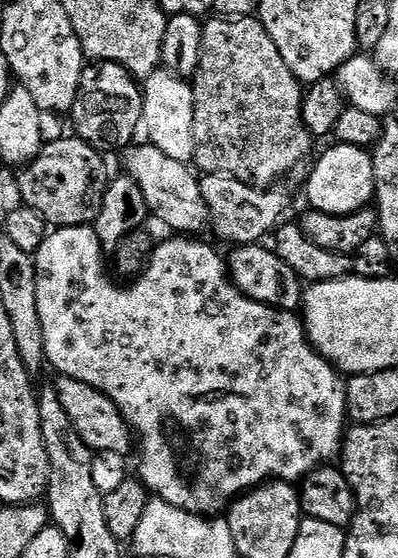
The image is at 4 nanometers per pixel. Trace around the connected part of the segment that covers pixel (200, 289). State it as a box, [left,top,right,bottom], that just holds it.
[34,225,349,517]

